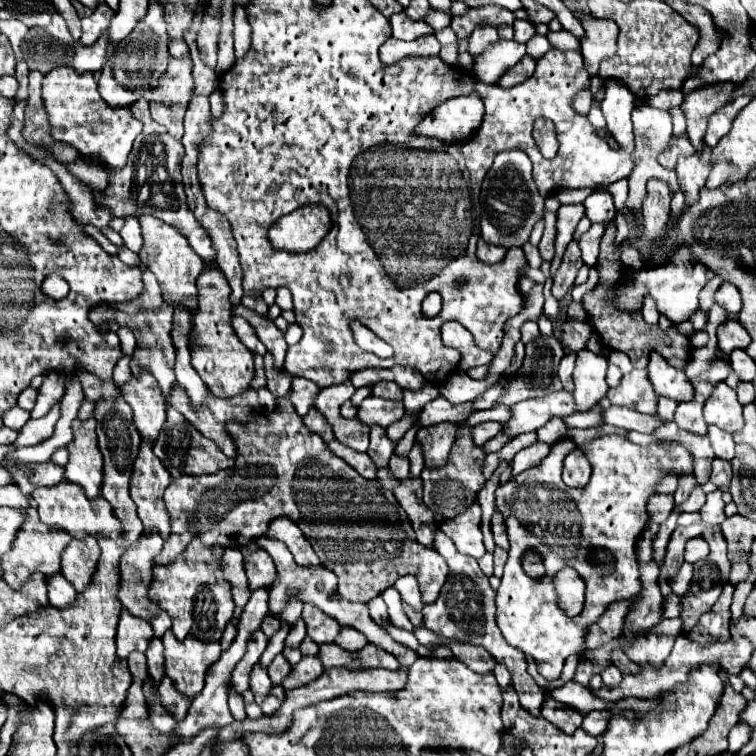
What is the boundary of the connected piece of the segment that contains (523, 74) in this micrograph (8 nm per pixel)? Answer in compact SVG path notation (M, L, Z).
M525 55L515 67L511 67L511 69L499 79L499 85L505 87L505 89L509 89L509 87L513 87L513 85L519 85L521 81L529 79L529 77L533 75L533 71L535 71L535 59L529 57L529 55Z

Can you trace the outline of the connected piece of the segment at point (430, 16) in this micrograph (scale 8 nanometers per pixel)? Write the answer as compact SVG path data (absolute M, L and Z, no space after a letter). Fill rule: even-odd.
M431 9L431 11L427 13L427 17L425 17L425 23L427 23L429 27L433 27L433 31L437 33L437 31L449 27L449 23L451 23L451 15L441 13L441 11L433 11L433 9Z

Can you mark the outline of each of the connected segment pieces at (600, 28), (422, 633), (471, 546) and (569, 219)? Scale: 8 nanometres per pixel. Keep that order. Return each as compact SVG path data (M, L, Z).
M591 15L581 17L587 37L581 41L581 55L587 69L599 69L605 57L617 53L617 23L609 19L593 19Z
M423 627L415 629L415 631L413 631L413 635L417 637L417 641L419 641L421 645L441 645L441 643L445 641L443 637L439 637L439 635L435 635L433 631L429 631L429 629L423 629Z
M473 503L467 511L459 513L457 517L445 519L441 523L441 531L455 543L455 547L461 553L481 559L485 555L485 547L479 523L481 523L481 507L479 503Z
M561 205L557 211L557 239L555 239L555 257L551 261L551 271L557 271L565 247L573 239L573 231L583 217L583 205Z

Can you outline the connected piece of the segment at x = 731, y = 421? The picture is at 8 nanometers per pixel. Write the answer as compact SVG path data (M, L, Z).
M717 383L713 395L707 399L703 409L707 425L717 425L729 433L735 433L743 427L741 403L737 401L735 389L727 383Z

